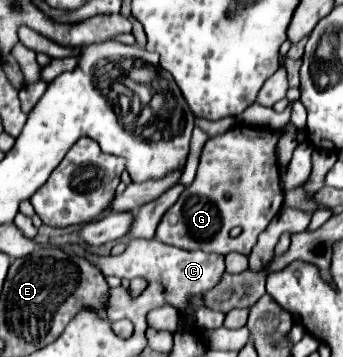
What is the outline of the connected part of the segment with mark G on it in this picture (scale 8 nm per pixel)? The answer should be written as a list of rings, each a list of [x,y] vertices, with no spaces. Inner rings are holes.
[[[248,124],[234,126],[226,134],[210,138],[200,154],[200,164],[194,182],[180,194],[178,202],[162,216],[156,238],[164,244],[182,248],[216,252],[250,254],[258,234],[282,210],[284,190],[280,188],[276,144],[280,130],[254,128]],[[240,226],[242,232],[232,238],[230,230]]]

